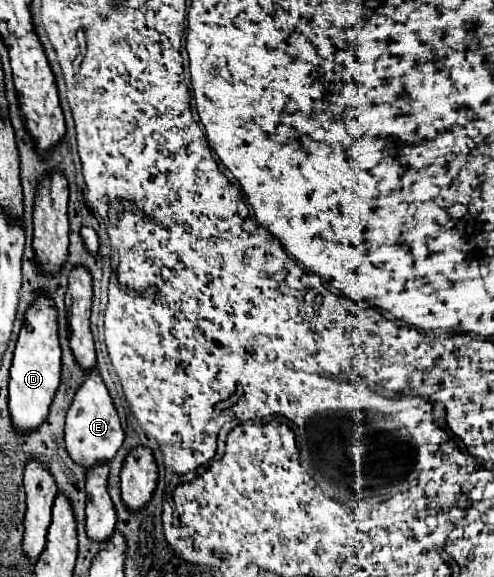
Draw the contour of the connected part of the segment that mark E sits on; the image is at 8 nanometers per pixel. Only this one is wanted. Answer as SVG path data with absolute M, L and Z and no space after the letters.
M90 369L86 373L84 383L78 387L66 415L66 449L78 465L92 467L100 461L110 461L116 455L116 451L122 447L122 441L124 441L124 431L120 425L120 417L114 409L112 397L98 371Z

